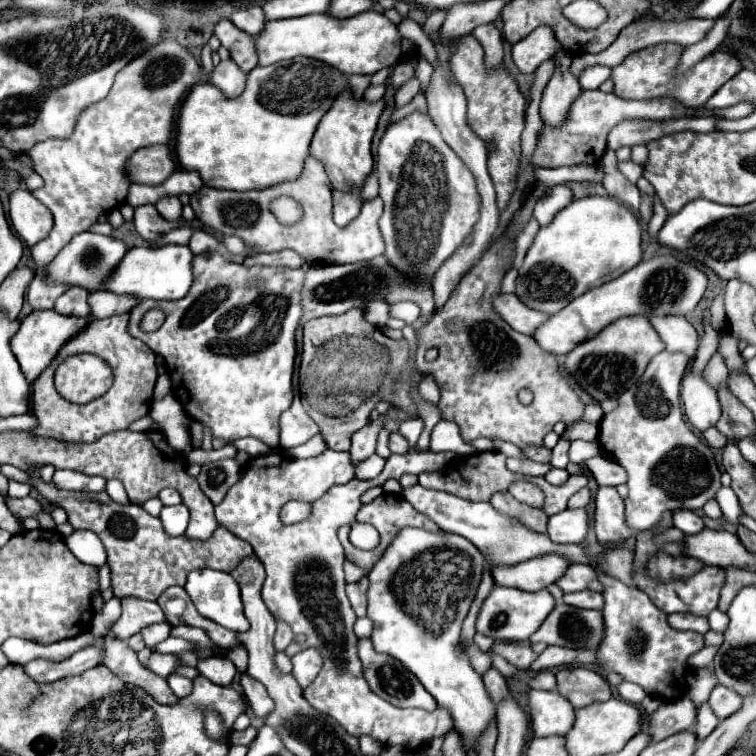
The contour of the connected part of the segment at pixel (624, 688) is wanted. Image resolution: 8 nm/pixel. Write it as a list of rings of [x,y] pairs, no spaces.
[[[623,682],[623,684],[617,686],[617,690],[619,690],[621,698],[627,700],[627,702],[631,702],[631,704],[639,704],[647,696],[647,692],[641,686],[633,684],[633,682]]]

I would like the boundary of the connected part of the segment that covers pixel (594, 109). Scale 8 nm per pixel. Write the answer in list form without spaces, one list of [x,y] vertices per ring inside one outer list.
[[[585,90],[581,92],[579,100],[575,100],[575,106],[571,106],[571,112],[567,116],[567,124],[563,128],[547,128],[543,126],[537,148],[533,152],[533,166],[541,168],[559,168],[559,166],[579,166],[599,164],[601,156],[607,150],[607,134],[619,120],[623,118],[649,118],[649,120],[663,120],[663,118],[683,118],[683,116],[721,116],[725,120],[737,120],[747,114],[751,114],[755,108],[749,102],[741,102],[729,108],[687,108],[679,104],[675,98],[651,98],[651,100],[623,100],[615,94],[605,94],[601,90]]]

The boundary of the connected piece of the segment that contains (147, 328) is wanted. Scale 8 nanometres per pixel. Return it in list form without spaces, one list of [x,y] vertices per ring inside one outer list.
[[[159,309],[148,311],[142,319],[140,327],[145,332],[152,332],[161,327],[165,319],[165,315]]]

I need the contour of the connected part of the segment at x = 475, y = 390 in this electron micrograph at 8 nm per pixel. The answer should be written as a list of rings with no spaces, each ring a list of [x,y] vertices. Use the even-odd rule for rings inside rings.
[[[541,184],[529,188],[523,206],[517,212],[519,222],[513,234],[507,236],[505,232],[493,242],[479,264],[461,280],[447,304],[417,332],[417,368],[435,376],[441,394],[437,404],[441,418],[455,422],[461,428],[465,442],[483,436],[499,436],[519,448],[529,444],[541,446],[543,436],[551,432],[557,422],[571,424],[583,416],[585,404],[567,384],[555,354],[545,352],[531,336],[515,332],[493,310],[493,298],[501,294],[501,280],[513,266],[515,238],[531,220],[533,206],[545,192],[547,188]],[[429,348],[439,350],[439,356],[433,362],[425,360],[425,352]],[[523,388],[533,392],[533,402],[527,406],[517,400],[517,392]]]

